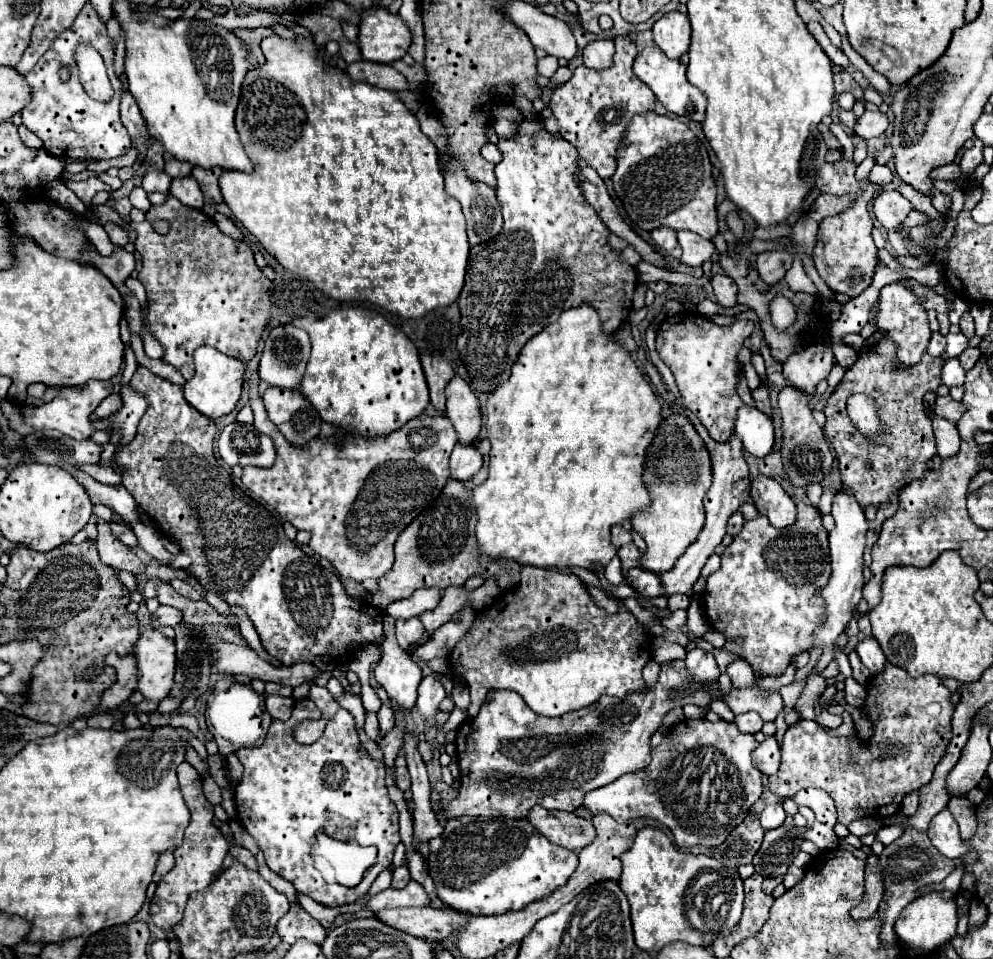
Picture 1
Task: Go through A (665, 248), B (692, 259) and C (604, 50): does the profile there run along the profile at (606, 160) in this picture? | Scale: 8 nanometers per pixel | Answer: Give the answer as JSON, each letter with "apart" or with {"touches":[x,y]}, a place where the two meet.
{"A":"apart","B":"apart","C":{"touches":[611,61]}}

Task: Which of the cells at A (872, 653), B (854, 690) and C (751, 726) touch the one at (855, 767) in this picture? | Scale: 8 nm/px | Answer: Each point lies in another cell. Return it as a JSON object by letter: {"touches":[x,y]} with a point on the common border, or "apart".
{"A":{"touches":[881,669]},"B":{"touches":[865,697]},"C":"apart"}

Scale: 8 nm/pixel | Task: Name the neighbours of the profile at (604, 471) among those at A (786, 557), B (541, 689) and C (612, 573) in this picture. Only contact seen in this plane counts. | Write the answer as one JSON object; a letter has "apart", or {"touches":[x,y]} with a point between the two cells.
{"A":"apart","B":{"touches":[545,568]},"C":{"touches":[609,561]}}

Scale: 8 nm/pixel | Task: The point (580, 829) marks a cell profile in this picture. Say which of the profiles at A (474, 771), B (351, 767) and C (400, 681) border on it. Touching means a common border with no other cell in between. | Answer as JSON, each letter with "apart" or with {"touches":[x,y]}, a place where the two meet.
{"A":{"touches":[547,809]},"B":"apart","C":"apart"}

